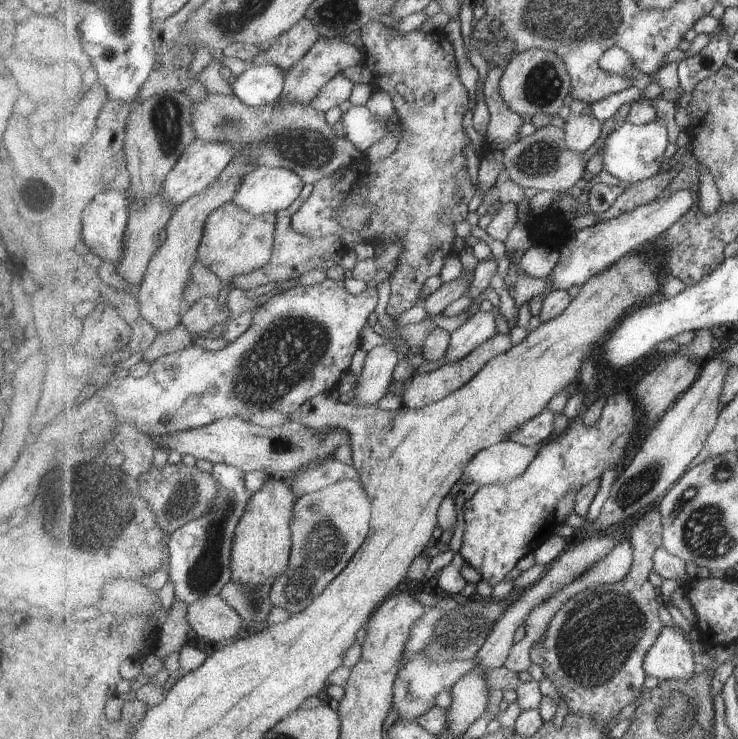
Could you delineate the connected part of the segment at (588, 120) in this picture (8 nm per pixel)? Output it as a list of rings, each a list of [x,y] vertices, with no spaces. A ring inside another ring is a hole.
[[[575,113],[572,114],[565,122],[562,128],[565,130],[567,146],[573,152],[587,152],[593,144],[598,144],[603,134],[603,120],[591,114]]]

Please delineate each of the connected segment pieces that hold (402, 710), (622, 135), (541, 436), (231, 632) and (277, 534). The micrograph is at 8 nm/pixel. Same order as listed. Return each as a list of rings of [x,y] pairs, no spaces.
[[[420,652],[414,654],[407,666],[401,667],[395,682],[393,708],[399,714],[398,718],[413,722],[427,714],[435,706],[435,698],[437,698],[439,690],[451,690],[458,680],[467,676],[469,672],[473,672],[477,666],[479,666],[477,657],[471,658],[471,660],[451,660],[451,662],[437,664],[435,660],[431,660],[425,654]]]
[[[658,118],[655,122],[646,125],[625,122],[607,135],[603,149],[600,151],[605,162],[604,169],[625,184],[642,182],[667,169],[669,144],[669,130],[661,119]]]
[[[547,408],[539,416],[529,420],[527,424],[523,424],[519,430],[513,432],[507,440],[513,440],[523,446],[537,446],[539,442],[548,440],[547,438],[553,434],[555,430],[553,424],[557,415]]]
[[[203,596],[188,605],[188,621],[198,636],[209,642],[230,641],[241,637],[246,622],[226,600],[219,596]]]
[[[268,476],[263,486],[253,494],[234,534],[233,581],[271,588],[279,576],[287,572],[294,543],[291,521],[294,519],[298,499],[289,478],[282,476]]]

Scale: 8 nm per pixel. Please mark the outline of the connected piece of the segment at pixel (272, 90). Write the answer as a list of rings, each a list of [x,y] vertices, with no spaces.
[[[249,64],[234,81],[234,94],[245,104],[261,108],[281,98],[286,73],[277,64]]]

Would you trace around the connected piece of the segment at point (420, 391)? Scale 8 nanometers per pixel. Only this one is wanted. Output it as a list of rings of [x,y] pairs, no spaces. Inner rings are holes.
[[[497,333],[493,338],[481,344],[477,350],[471,352],[469,356],[465,356],[463,360],[459,360],[459,362],[444,363],[441,367],[427,374],[414,372],[411,377],[404,380],[405,392],[403,392],[402,396],[403,405],[411,409],[422,409],[427,405],[443,400],[443,398],[449,396],[452,392],[461,390],[465,384],[469,384],[487,366],[490,360],[493,360],[496,356],[505,354],[505,352],[509,352],[514,347],[509,337],[509,333]]]

